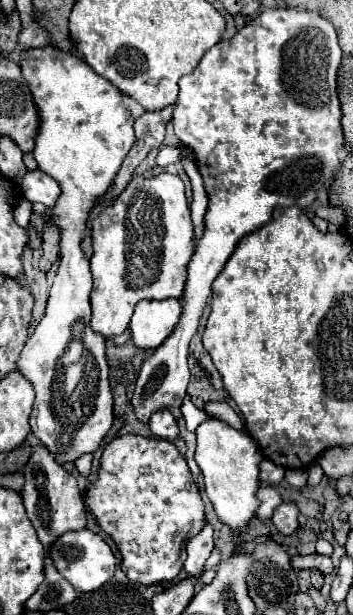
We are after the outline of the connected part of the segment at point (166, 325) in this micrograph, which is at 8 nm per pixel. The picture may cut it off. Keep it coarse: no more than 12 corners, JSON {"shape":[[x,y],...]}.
{"shape":[[177,298],[139,302],[129,326],[141,350],[175,330]]}

